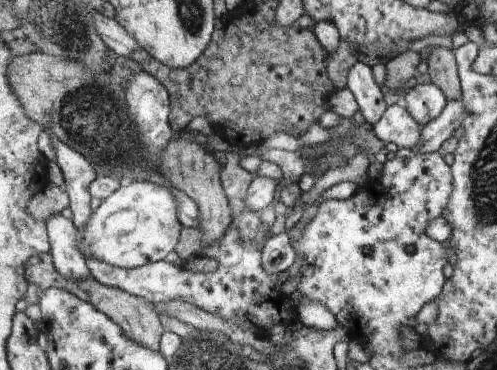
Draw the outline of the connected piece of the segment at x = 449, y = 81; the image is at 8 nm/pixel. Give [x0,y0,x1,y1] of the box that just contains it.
[427,47,461,101]

